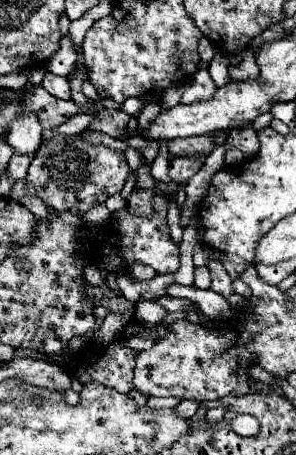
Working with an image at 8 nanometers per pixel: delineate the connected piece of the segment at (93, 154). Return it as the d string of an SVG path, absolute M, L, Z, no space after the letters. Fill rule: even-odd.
M87 127L75 135L55 133L39 147L39 153L29 165L27 181L31 181L39 197L57 211L85 213L95 203L101 203L107 197L119 193L131 175L123 151L105 145L93 145L83 137L83 133L91 133L91 129Z

